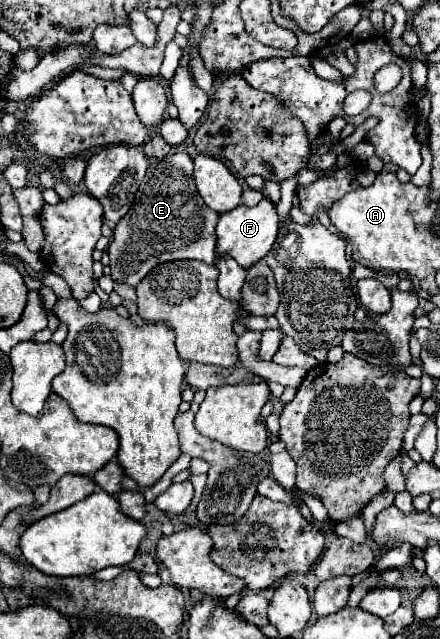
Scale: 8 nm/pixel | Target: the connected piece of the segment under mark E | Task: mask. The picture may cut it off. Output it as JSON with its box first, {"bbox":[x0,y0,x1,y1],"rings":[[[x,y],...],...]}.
{"bbox":[108,153,218,287],"rings":[[[174,153],[162,157],[162,161],[150,161],[134,205],[116,225],[114,241],[108,247],[110,277],[114,283],[136,287],[150,269],[166,261],[198,259],[212,263],[216,257],[216,223],[218,213],[206,209],[198,195],[192,175],[192,159],[186,153]]]}

